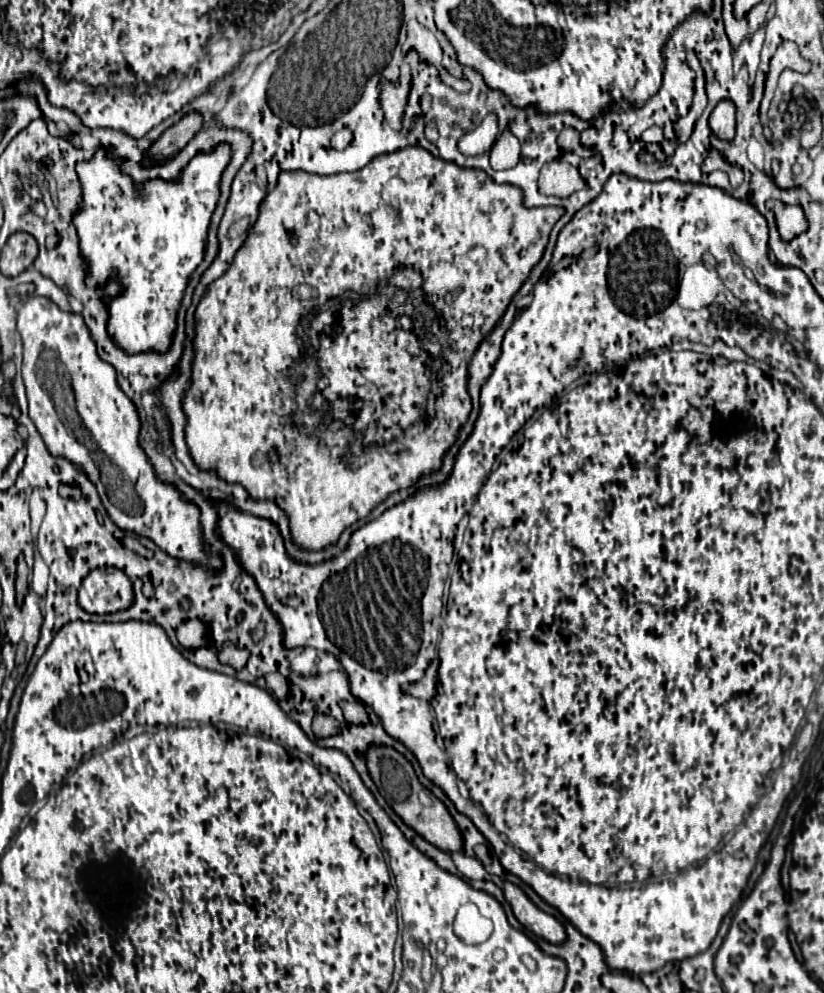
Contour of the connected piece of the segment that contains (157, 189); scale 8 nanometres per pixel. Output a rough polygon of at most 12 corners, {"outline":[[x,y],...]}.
{"outline":[[228,143],[140,185],[100,147],[72,223],[106,333],[170,349]]}

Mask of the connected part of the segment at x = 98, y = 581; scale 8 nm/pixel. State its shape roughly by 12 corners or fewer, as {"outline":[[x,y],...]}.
{"outline":[[114,567],[88,573],[78,589],[86,613],[124,611],[132,583]]}

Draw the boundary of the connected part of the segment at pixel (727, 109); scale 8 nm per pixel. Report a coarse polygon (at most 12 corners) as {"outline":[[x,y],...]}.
{"outline":[[720,101],[710,115],[716,137],[734,139],[734,103]]}

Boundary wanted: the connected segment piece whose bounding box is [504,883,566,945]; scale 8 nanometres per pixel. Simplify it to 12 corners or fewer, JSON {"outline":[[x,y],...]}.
{"outline":[[504,885],[516,919],[536,937],[564,943],[564,925],[540,909],[522,889]]}

